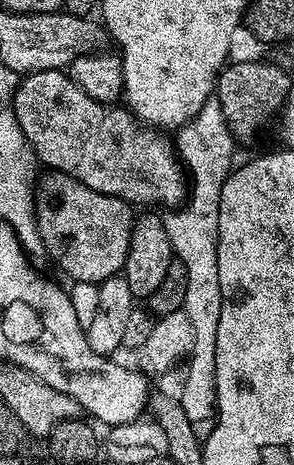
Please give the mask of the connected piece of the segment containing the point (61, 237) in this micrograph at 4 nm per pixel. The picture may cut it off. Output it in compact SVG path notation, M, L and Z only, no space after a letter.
M53 170L45 173L42 180L42 197L36 200L36 233L43 238L45 255L51 256L58 263L58 268L66 276L71 276L73 283L92 283L100 285L108 278L119 275L125 269L128 258L128 246L132 238L132 226L136 212L125 200L100 194L84 182Z

